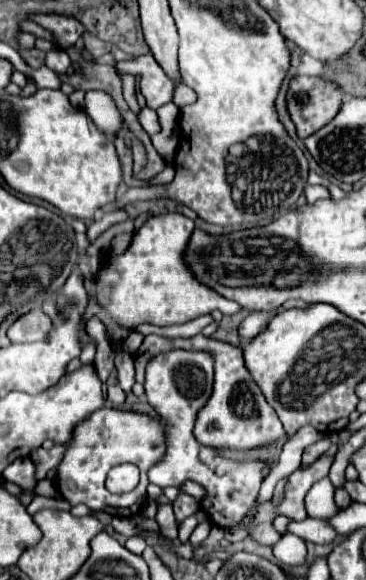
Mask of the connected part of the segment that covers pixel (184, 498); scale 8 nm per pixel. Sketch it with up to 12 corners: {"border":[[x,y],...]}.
{"border":[[179,494],[173,502],[175,518],[181,522],[197,512],[197,500]]}

